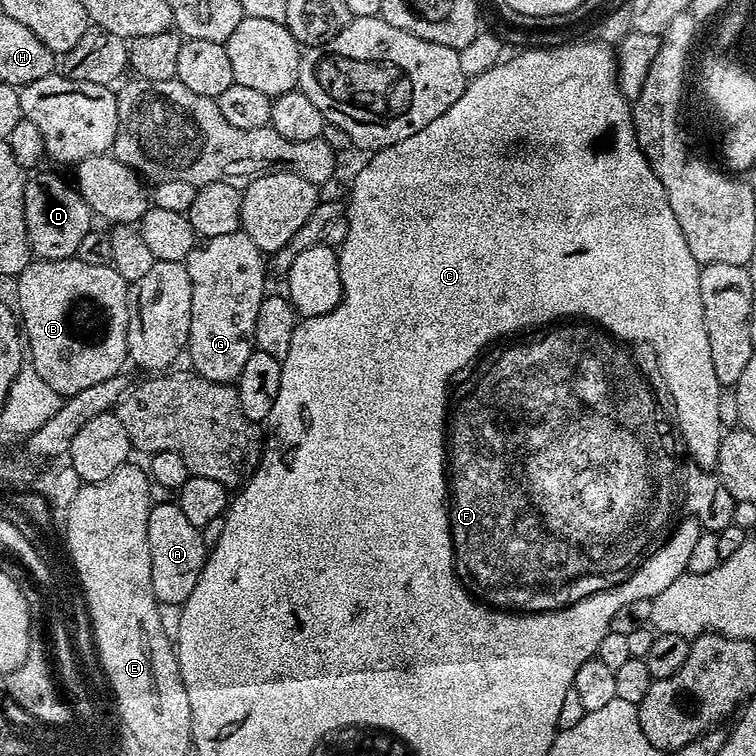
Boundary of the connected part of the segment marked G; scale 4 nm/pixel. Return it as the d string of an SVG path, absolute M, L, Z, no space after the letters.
M243 230L234 234L218 234L218 238L201 239L190 250L186 261L190 270L190 338L186 349L187 359L192 359L191 371L212 382L232 384L240 379L242 366L254 350L254 322L258 322L258 306L262 306L266 289L264 289L264 268L266 272L265 253L250 242Z

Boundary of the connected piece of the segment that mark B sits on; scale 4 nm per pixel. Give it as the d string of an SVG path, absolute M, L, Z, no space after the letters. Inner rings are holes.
M78 259L37 260L15 277L18 320L22 325L22 336L26 341L26 352L30 366L62 398L87 390L106 378L120 376L120 367L128 360L126 334L128 333L129 281L123 280L111 264L90 266Z

